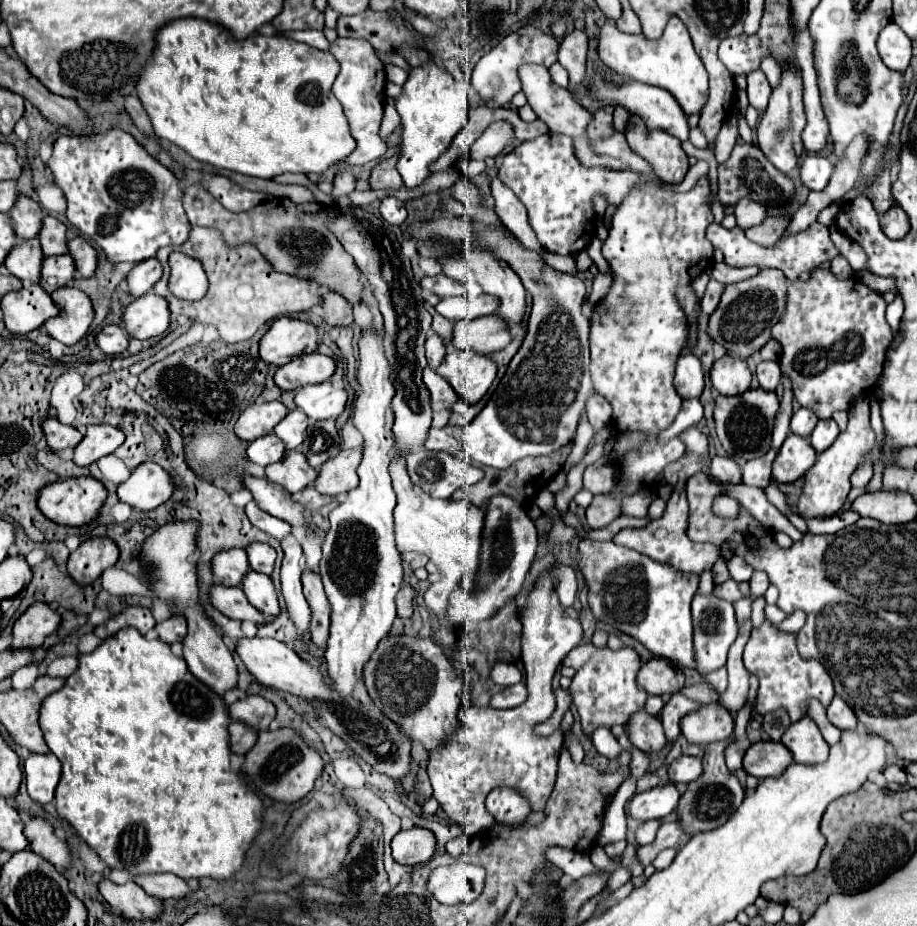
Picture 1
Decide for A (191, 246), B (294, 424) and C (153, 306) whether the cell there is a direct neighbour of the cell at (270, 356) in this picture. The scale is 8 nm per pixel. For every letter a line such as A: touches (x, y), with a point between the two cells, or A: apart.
A: touches (280, 317)
B: apart
C: apart

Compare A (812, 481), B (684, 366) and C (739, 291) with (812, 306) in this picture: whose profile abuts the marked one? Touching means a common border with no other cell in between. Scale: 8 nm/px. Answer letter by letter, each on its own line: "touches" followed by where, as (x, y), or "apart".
A: touches (856, 397)
B: apart
C: touches (784, 309)

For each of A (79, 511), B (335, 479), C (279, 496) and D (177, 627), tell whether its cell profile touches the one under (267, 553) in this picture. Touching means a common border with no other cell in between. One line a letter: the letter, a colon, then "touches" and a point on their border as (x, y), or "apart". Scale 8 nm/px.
A: apart
B: apart
C: apart
D: apart

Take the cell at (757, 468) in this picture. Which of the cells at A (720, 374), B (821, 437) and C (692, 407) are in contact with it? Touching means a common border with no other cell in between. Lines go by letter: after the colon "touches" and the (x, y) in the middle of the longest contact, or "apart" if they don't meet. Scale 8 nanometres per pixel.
A: apart
B: apart
C: apart

